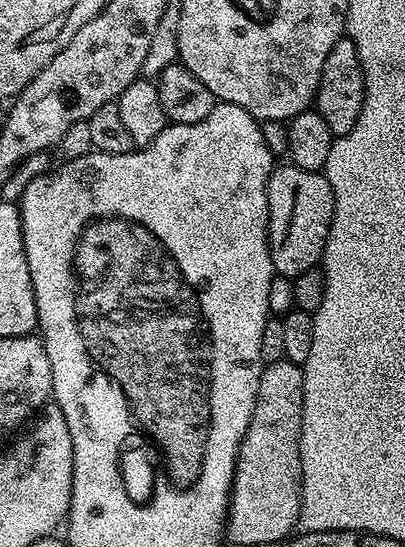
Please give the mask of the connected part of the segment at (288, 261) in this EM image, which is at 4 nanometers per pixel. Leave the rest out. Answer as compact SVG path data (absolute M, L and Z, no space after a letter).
M291 164L277 165L273 169L268 177L268 251L272 257L272 269L279 277L294 279L302 276L302 272L310 272L321 265L333 216L334 192L323 172Z

